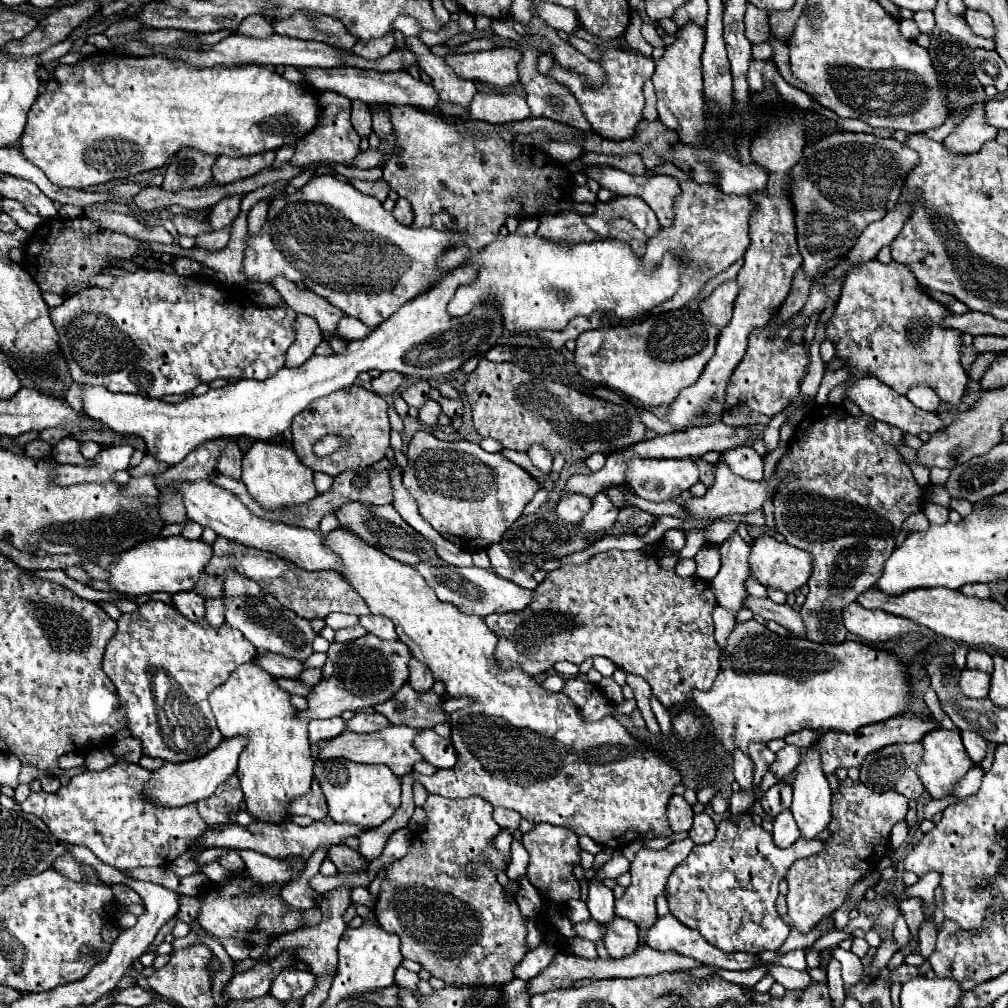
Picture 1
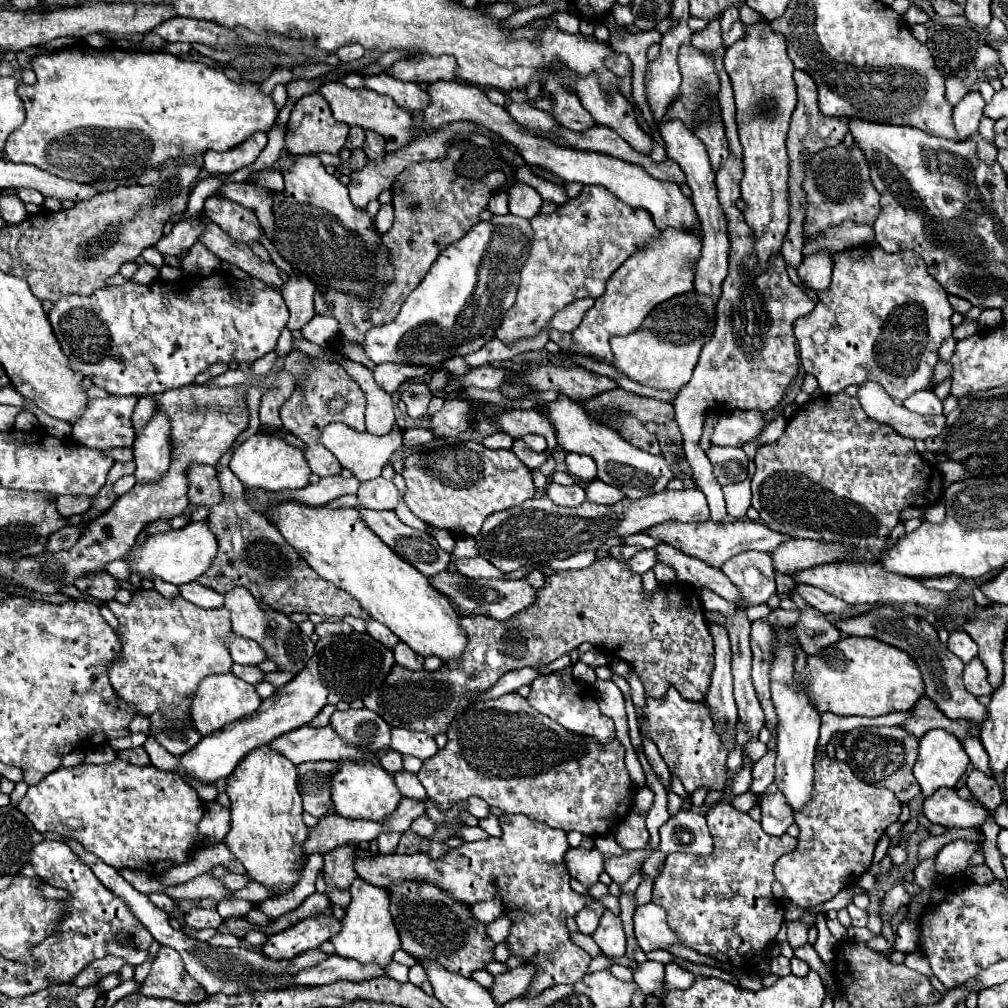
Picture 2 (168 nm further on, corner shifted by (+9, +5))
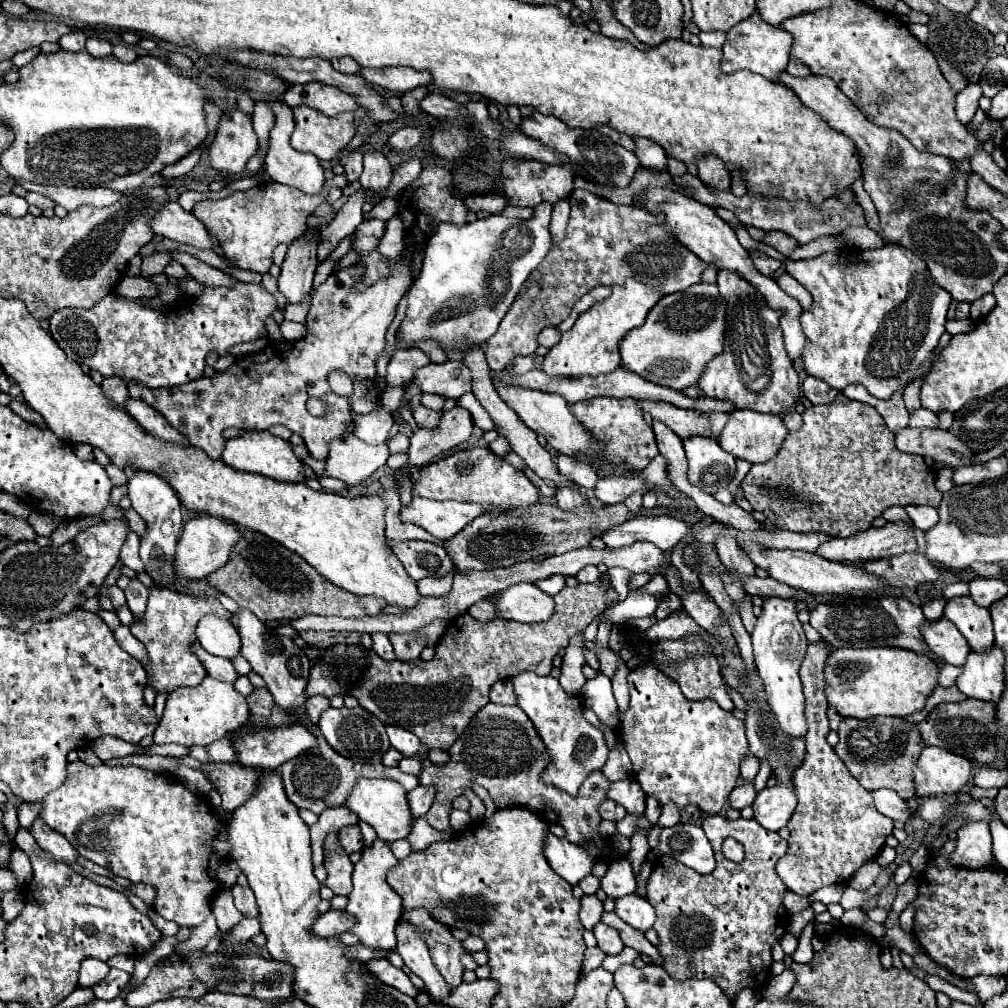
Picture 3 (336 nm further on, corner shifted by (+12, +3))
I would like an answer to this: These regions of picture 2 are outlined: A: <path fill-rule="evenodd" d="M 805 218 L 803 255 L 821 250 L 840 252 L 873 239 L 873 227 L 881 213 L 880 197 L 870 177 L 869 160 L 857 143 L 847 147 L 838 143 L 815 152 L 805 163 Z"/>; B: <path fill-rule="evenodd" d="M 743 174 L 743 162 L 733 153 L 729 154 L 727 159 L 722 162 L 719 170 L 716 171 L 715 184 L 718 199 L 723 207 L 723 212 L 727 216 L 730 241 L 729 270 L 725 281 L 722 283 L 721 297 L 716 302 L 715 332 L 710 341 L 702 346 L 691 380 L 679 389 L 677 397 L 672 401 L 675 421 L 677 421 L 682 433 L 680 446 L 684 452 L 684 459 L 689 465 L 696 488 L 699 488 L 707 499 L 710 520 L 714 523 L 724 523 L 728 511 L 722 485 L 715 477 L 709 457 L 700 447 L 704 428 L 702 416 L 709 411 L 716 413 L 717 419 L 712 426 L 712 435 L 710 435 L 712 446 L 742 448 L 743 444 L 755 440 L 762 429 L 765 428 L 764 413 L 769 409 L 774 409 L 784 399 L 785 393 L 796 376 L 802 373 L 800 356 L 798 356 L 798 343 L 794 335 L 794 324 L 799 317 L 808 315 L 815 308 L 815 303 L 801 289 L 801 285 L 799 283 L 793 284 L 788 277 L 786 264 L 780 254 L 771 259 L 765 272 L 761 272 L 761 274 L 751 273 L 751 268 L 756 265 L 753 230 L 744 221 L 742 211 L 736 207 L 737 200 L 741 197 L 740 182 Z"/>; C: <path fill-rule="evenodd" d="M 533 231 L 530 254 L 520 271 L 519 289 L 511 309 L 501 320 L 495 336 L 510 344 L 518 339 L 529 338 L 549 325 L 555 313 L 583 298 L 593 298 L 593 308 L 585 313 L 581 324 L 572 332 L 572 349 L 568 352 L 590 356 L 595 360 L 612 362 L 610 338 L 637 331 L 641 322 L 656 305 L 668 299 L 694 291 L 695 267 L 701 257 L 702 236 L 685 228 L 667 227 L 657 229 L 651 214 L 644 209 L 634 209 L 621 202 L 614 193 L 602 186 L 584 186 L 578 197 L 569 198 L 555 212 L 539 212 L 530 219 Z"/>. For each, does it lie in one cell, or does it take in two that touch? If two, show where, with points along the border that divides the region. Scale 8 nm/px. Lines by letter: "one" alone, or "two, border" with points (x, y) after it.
A: two, border (871, 225), (846, 220), (839, 225), (829, 227), (819, 237), (805, 243)
B: two, border (763, 413), (755, 409), (734, 409), (717, 417)
C: two, border (660, 230), (637, 248), (606, 280), (605, 290), (595, 300)

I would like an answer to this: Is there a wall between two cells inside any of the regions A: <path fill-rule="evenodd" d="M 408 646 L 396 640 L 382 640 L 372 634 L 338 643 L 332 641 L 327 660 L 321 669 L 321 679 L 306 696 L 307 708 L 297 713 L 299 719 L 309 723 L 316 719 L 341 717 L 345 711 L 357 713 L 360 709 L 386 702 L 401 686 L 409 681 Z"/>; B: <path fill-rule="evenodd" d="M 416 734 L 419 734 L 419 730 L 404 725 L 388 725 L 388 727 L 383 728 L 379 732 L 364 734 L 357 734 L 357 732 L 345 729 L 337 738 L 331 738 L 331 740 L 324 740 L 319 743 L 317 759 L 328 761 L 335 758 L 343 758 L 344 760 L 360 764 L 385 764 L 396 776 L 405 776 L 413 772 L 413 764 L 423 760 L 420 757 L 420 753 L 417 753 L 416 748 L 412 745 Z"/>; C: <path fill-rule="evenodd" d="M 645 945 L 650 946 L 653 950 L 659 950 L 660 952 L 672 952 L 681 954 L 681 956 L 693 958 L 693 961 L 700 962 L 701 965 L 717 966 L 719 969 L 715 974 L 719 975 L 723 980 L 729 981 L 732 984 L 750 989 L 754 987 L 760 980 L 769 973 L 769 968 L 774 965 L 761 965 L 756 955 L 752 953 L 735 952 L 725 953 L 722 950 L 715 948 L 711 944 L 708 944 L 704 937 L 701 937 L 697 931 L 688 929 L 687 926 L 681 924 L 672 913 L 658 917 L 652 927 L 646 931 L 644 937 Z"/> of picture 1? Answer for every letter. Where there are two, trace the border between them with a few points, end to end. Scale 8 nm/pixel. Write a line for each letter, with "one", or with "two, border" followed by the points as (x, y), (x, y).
A: one
B: one
C: two, border (760, 965), (755, 965), (746, 970), (719, 968)

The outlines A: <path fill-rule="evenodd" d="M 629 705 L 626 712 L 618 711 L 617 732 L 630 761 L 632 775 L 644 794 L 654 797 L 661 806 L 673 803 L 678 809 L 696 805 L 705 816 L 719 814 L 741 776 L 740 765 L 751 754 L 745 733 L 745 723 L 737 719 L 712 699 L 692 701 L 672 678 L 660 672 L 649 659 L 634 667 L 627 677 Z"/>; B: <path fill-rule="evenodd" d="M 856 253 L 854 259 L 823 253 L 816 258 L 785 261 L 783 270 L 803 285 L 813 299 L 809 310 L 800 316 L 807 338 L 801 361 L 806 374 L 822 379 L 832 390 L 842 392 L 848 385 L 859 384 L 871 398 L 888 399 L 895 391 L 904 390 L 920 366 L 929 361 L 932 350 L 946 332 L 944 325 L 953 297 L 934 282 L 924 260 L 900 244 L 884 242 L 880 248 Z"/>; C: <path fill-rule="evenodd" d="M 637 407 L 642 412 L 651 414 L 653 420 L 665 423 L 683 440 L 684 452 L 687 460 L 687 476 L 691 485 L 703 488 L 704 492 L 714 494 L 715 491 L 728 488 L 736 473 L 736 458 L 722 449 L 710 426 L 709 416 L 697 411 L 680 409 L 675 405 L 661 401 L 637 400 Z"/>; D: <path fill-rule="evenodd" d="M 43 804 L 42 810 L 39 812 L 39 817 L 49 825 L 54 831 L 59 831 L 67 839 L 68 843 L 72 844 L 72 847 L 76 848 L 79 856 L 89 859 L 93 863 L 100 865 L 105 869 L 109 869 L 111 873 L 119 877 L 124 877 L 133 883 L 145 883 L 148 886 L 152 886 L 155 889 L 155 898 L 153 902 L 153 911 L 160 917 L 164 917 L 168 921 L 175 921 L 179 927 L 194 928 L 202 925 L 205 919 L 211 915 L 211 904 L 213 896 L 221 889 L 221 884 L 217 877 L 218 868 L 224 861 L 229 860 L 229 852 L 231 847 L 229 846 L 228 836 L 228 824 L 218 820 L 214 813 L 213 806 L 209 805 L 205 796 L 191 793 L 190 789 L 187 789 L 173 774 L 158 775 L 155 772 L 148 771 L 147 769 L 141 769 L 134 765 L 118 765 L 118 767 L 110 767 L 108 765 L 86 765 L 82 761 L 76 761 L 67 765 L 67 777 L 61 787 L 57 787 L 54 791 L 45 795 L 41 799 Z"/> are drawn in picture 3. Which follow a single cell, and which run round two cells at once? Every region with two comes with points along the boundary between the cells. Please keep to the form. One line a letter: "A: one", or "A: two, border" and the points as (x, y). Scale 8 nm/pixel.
A: one
B: one
C: two, border (714, 438), (693, 435), (683, 440)
D: one

